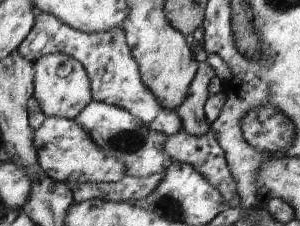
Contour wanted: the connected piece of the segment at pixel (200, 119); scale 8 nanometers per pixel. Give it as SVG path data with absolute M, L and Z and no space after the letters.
M207 61L200 62L192 80L188 97L176 110L180 116L183 130L190 135L202 137L210 129L210 122L206 119L204 106L209 98L209 83L215 76L216 70L207 64Z

